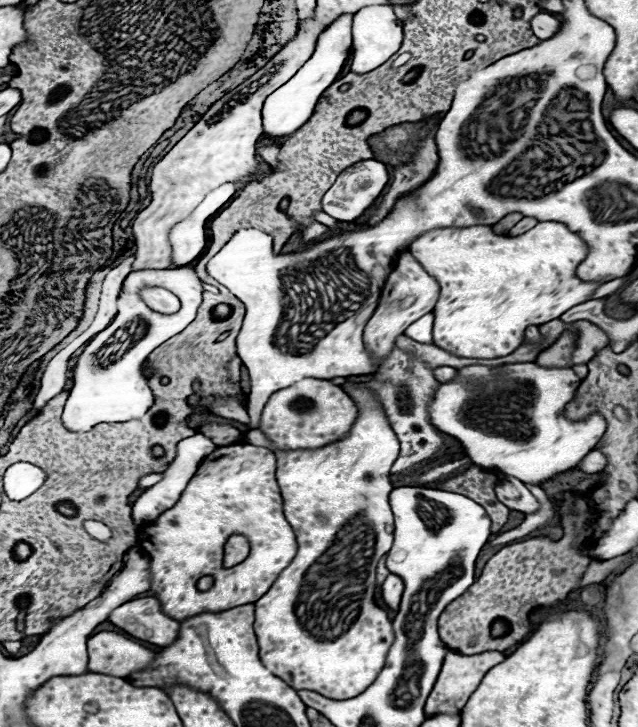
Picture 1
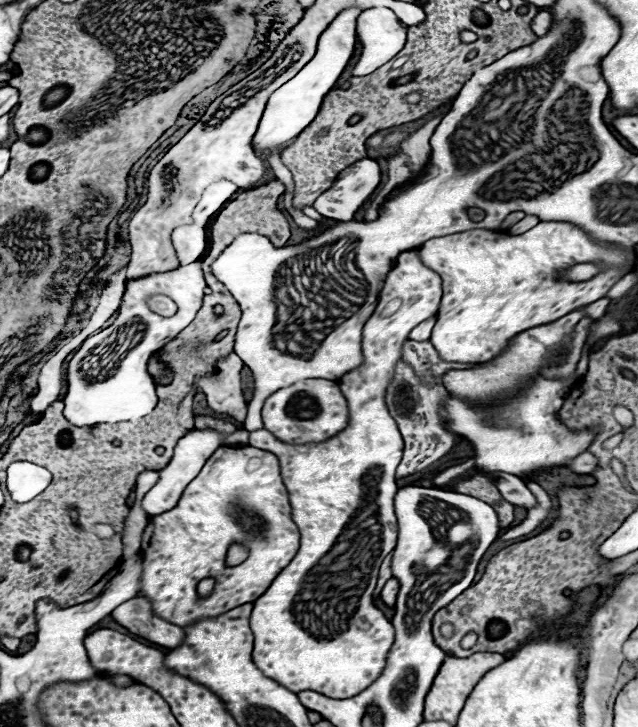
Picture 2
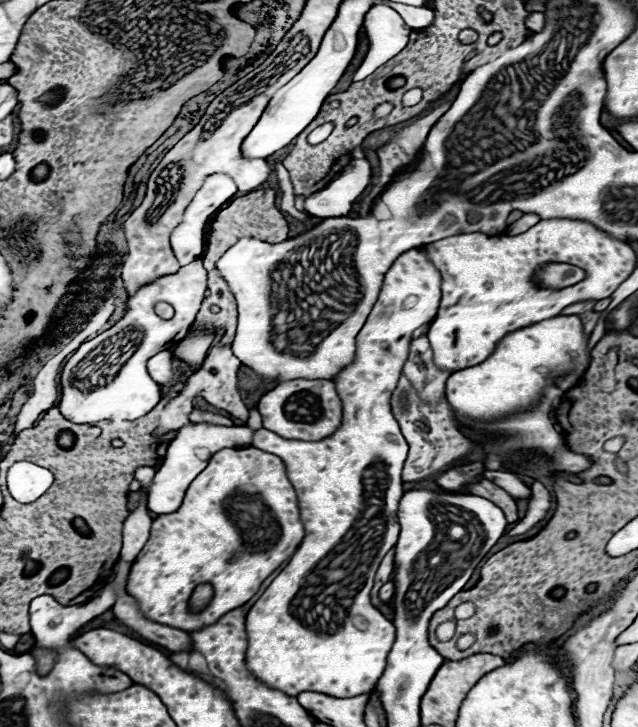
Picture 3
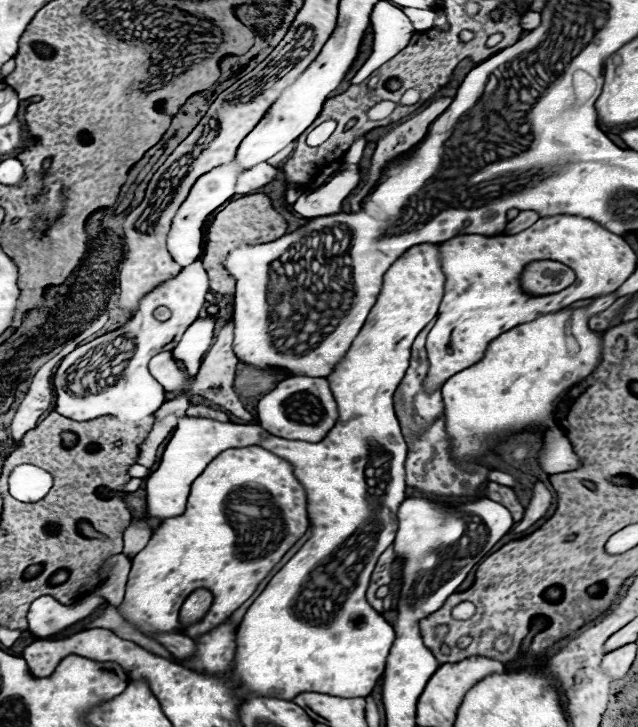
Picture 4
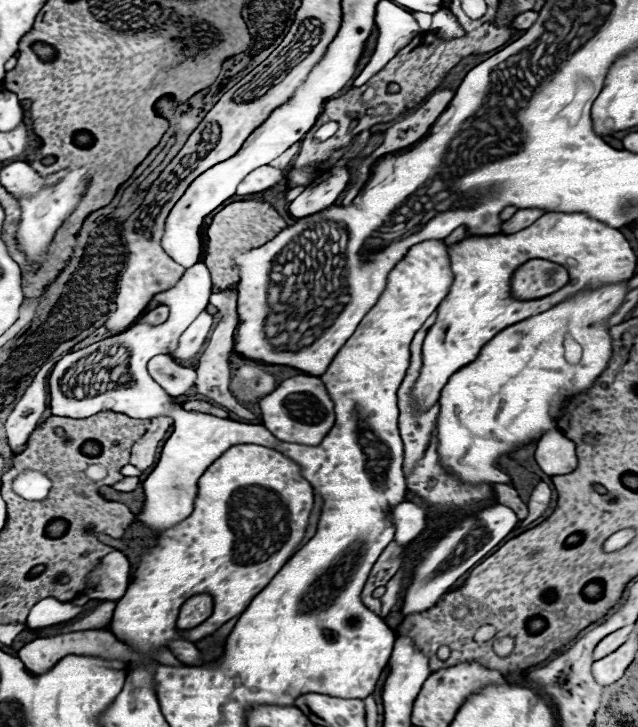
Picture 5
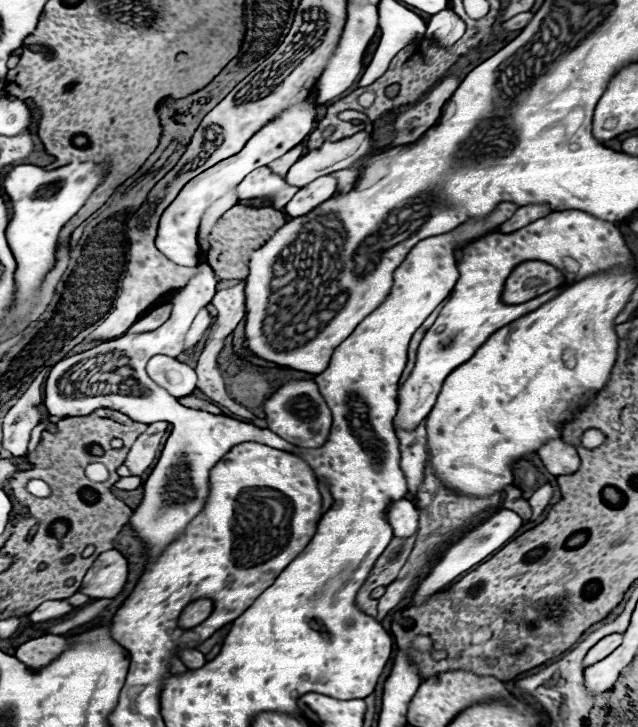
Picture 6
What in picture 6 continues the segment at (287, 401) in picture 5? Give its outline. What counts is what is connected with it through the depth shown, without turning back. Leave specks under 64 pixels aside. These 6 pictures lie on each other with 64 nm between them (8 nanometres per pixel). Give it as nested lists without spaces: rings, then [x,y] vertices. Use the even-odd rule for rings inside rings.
[[[314,380],[286,382],[264,402],[264,412],[266,412],[268,428],[294,446],[320,448],[328,440],[330,426],[332,426],[332,412],[326,400],[320,396],[318,384]]]

